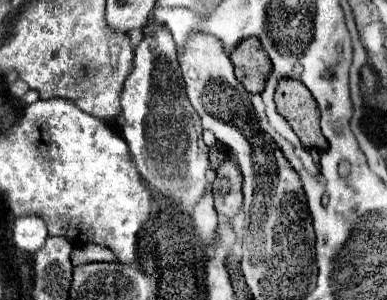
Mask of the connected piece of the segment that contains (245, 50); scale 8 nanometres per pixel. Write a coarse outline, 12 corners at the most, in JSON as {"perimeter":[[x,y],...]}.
{"perimeter":[[258,38],[242,40],[230,54],[238,82],[260,94],[270,58]]}

